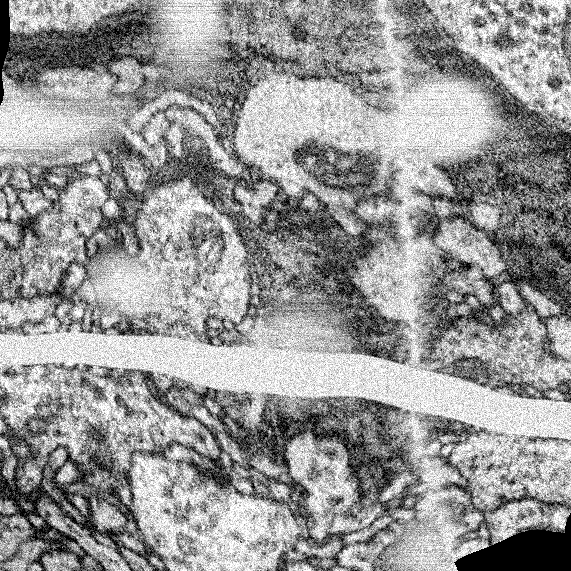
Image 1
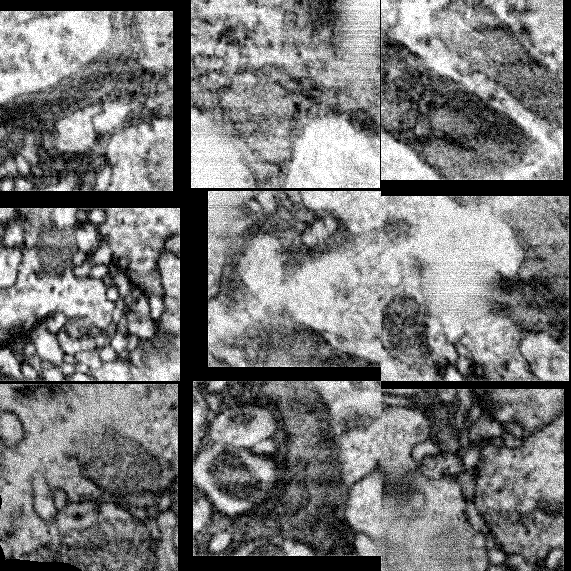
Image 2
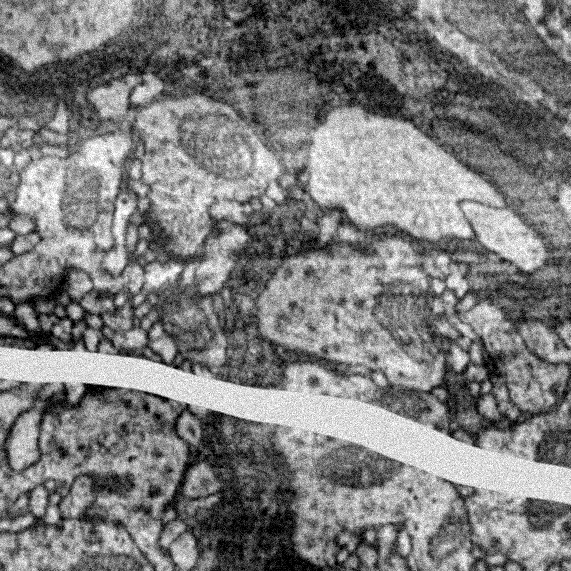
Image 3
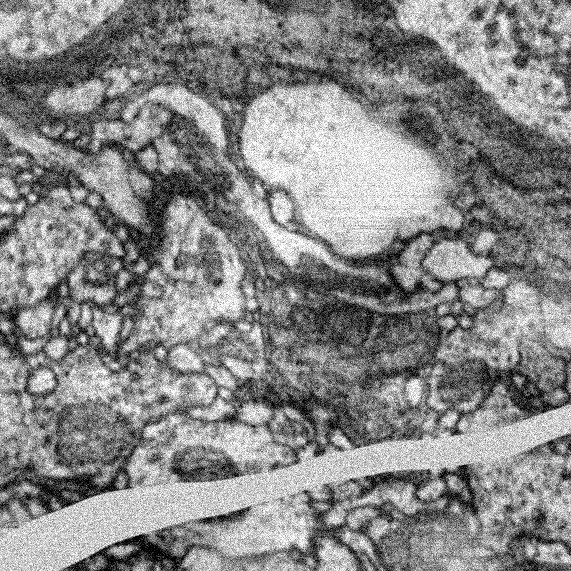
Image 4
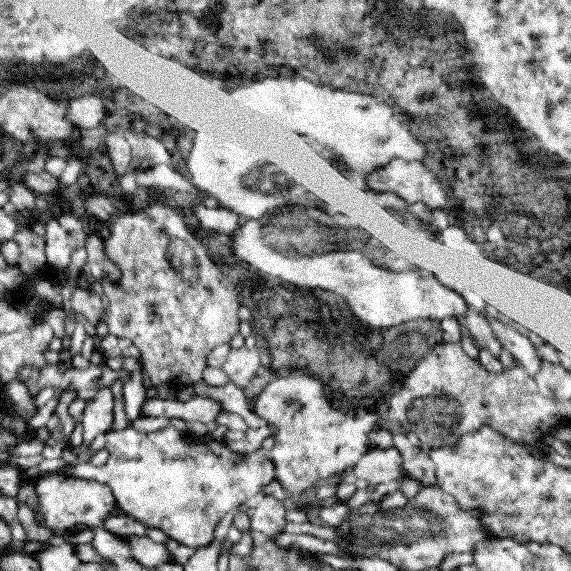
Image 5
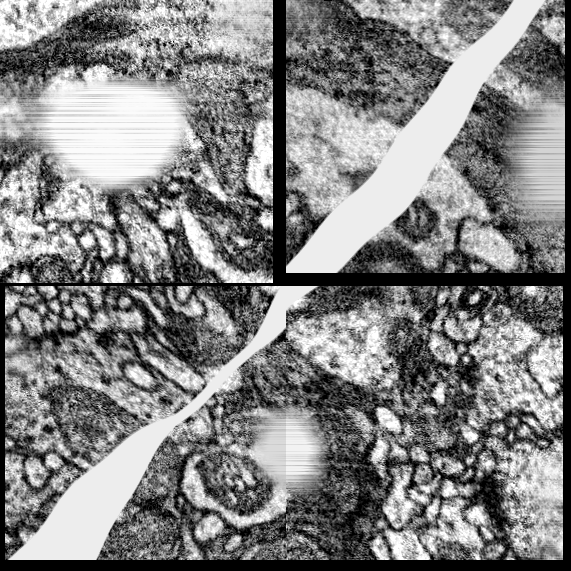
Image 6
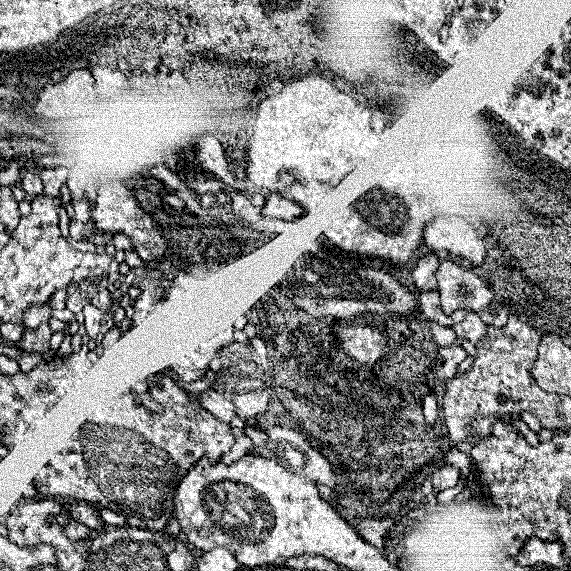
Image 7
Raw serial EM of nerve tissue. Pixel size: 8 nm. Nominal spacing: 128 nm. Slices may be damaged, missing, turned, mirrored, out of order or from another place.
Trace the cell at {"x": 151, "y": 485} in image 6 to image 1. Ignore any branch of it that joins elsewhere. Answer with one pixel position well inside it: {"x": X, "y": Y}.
{"x": 98, "y": 421}

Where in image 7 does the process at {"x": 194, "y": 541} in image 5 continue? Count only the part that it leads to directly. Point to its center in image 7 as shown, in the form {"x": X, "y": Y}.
{"x": 260, "y": 513}

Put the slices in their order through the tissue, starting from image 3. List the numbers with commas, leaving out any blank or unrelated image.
3, 2, 6, 7, 4, 1, 5

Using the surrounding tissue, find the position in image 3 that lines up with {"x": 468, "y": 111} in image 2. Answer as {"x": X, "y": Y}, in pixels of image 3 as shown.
{"x": 488, "y": 101}

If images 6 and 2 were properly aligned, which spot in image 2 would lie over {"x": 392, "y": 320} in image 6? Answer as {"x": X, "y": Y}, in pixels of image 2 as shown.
{"x": 389, "y": 309}

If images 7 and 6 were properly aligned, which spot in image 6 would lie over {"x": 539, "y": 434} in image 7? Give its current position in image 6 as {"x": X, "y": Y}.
{"x": 545, "y": 433}

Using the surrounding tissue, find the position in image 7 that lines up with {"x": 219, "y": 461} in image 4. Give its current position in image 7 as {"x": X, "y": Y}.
{"x": 244, "y": 497}

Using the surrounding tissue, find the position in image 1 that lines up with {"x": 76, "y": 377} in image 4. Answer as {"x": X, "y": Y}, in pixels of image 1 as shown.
{"x": 82, "y": 399}

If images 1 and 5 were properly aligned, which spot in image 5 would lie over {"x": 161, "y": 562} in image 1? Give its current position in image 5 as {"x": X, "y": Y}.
{"x": 144, "y": 531}

